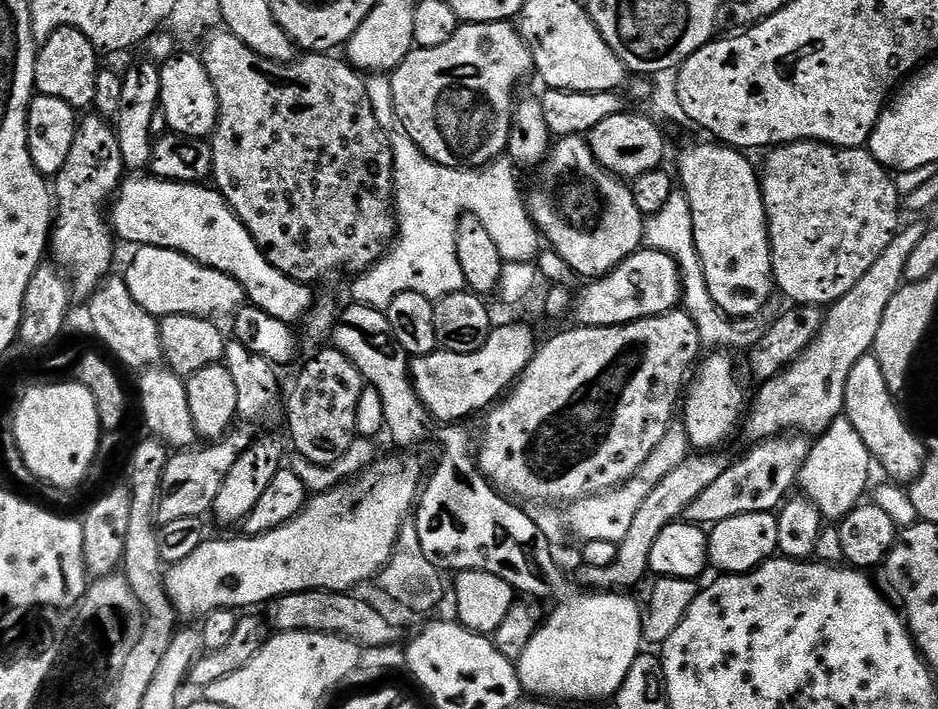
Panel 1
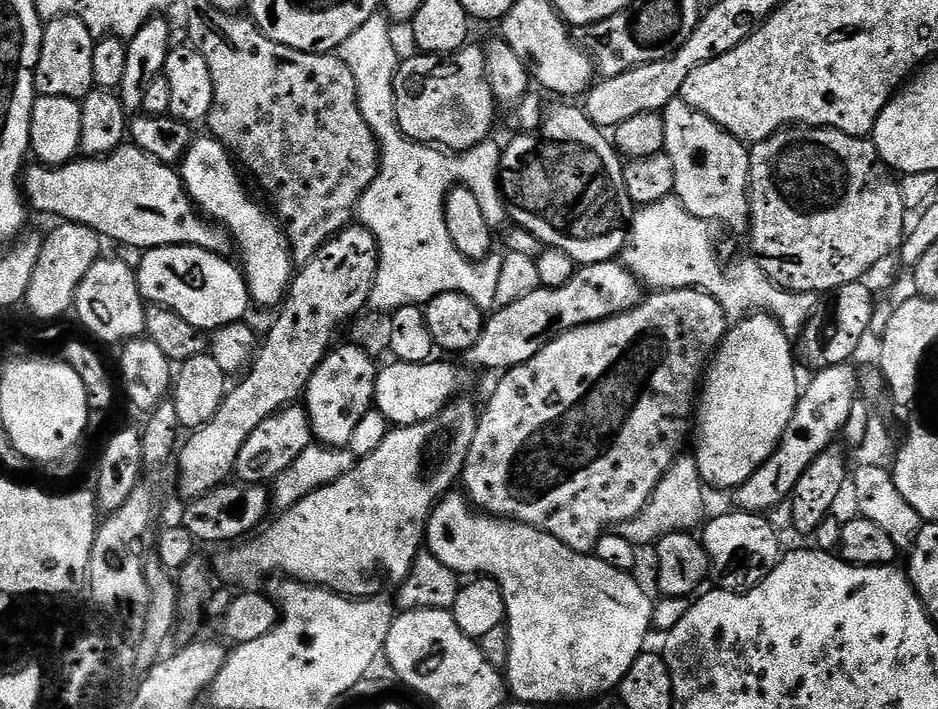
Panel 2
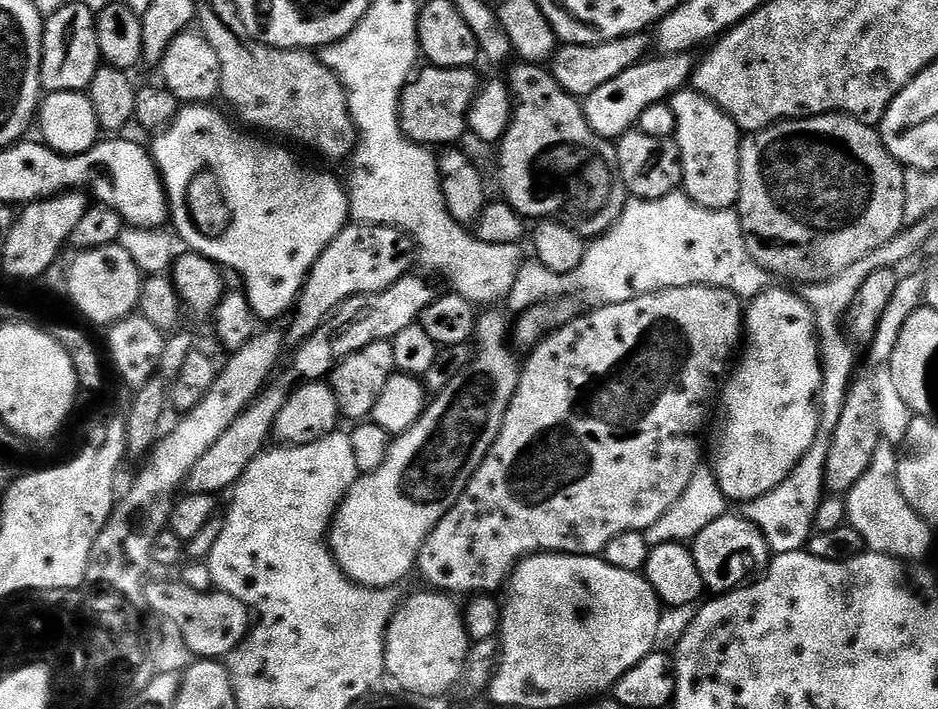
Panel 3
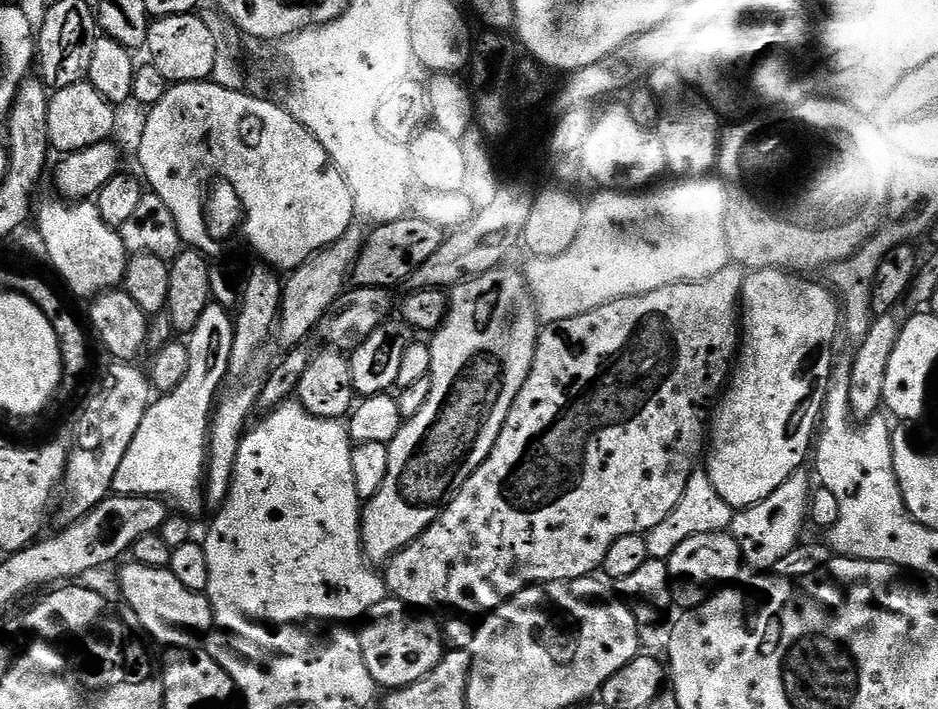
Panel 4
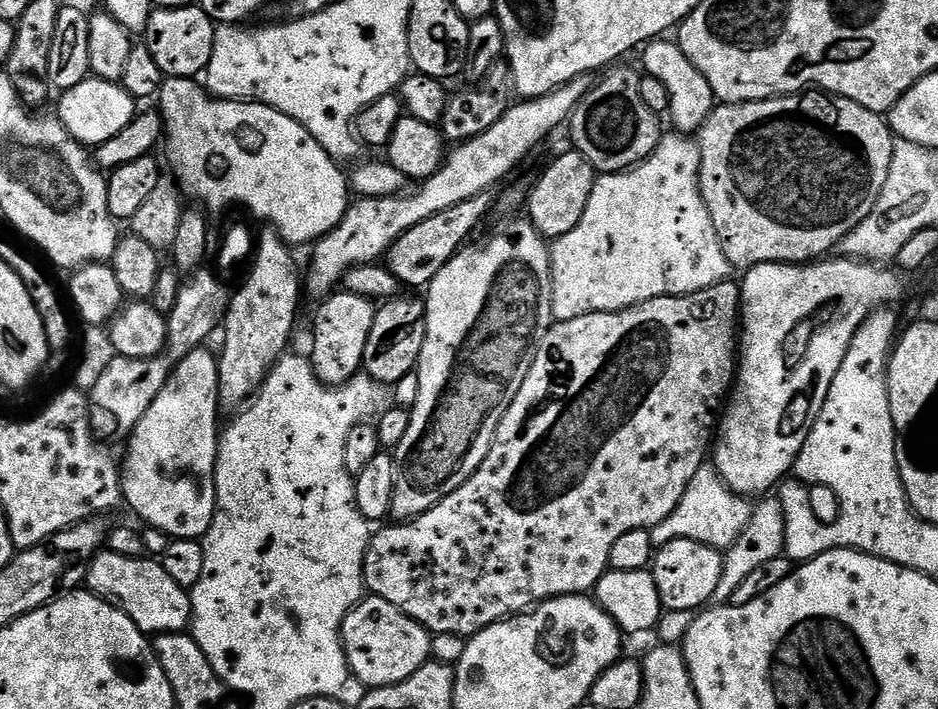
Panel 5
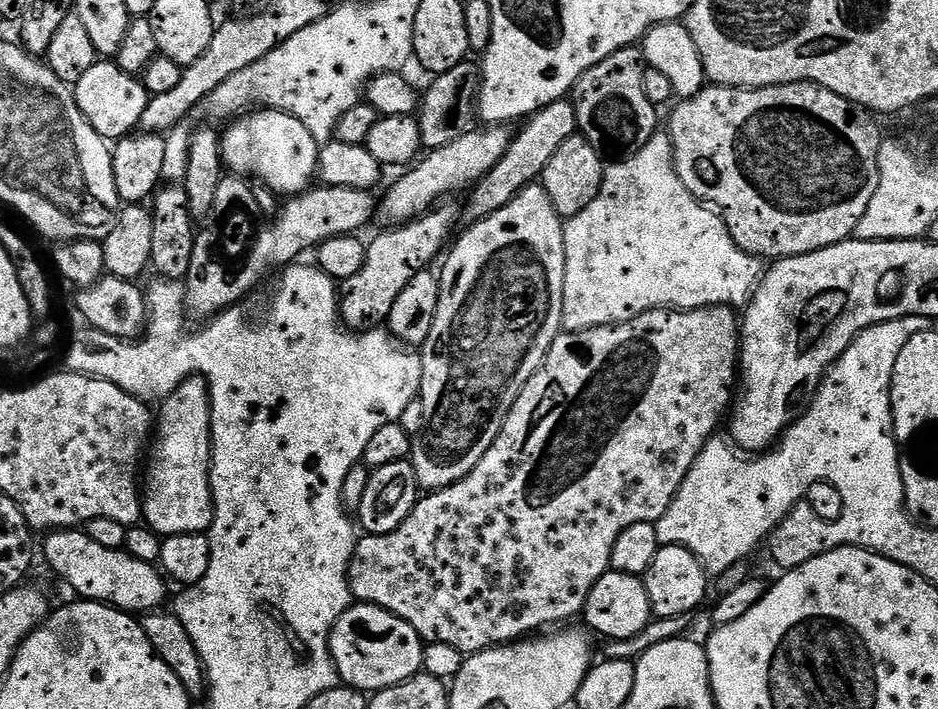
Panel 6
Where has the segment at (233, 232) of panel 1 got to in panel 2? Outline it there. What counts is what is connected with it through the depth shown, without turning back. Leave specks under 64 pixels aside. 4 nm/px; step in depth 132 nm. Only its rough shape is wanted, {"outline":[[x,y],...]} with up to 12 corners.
{"outline":[[138,147],[22,172],[33,213],[221,254],[179,171]]}

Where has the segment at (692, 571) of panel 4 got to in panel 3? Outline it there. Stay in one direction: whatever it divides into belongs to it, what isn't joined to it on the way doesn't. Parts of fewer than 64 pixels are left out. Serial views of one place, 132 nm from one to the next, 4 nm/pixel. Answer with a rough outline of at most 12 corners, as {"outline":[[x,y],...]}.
{"outline":[[740,514],[710,522],[690,544],[712,594],[731,592],[770,559]]}

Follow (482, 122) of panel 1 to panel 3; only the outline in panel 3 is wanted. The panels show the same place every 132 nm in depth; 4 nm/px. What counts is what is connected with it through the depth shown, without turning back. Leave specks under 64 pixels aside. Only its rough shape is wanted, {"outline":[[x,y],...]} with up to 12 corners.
{"outline":[[421,67],[405,84],[400,128],[425,146],[466,132],[472,68]]}

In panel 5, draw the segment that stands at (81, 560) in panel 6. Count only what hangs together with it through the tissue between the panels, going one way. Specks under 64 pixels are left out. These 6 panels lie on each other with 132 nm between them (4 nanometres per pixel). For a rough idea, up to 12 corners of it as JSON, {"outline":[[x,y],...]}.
{"outline":[[101,550],[86,588],[146,634],[192,623],[156,558]]}

